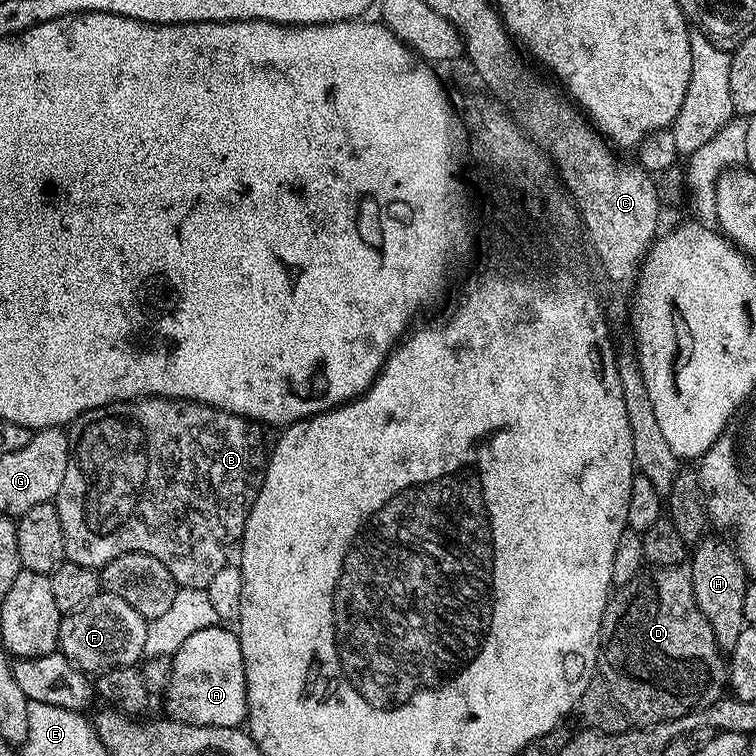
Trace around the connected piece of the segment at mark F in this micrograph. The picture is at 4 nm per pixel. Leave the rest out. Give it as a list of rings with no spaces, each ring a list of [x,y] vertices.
[[[101,591],[77,612],[67,613],[60,621],[58,651],[85,674],[107,672],[109,668],[131,668],[145,655],[148,621],[130,602]]]

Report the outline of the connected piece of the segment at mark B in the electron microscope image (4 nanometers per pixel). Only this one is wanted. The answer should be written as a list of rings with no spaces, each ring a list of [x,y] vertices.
[[[146,396],[135,400],[125,400],[82,414],[70,425],[66,478],[62,478],[62,486],[54,501],[58,510],[58,519],[62,522],[62,534],[66,538],[65,561],[99,570],[122,554],[141,552],[150,554],[150,558],[158,558],[158,562],[162,562],[162,566],[166,566],[166,570],[170,570],[170,574],[179,587],[207,589],[210,578],[214,578],[214,574],[218,574],[218,570],[228,567],[226,550],[232,543],[240,542],[240,537],[244,534],[246,518],[258,498],[258,490],[264,481],[264,469],[268,467],[266,444],[264,448],[264,432],[265,429],[261,425],[247,420],[245,416],[211,408],[209,404],[199,404],[197,400],[167,400],[164,396]]]

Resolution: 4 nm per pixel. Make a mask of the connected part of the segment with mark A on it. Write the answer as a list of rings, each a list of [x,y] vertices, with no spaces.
[[[215,626],[198,630],[190,635],[182,646],[178,647],[172,658],[172,676],[168,679],[166,697],[168,708],[177,720],[185,720],[198,726],[230,726],[241,727],[248,718],[248,703],[246,702],[246,670],[242,658],[242,646],[239,635],[232,632],[228,626]]]

